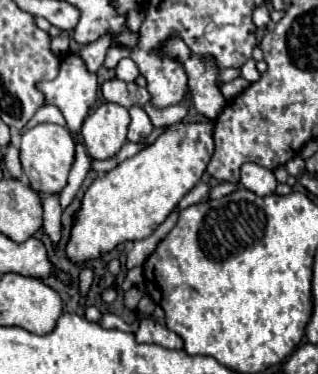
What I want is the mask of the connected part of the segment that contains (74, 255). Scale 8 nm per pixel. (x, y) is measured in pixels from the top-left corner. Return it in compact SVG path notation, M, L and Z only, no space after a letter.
M191 123L191 125L171 125L153 145L139 151L135 157L121 161L115 169L107 171L105 177L99 177L91 183L81 199L81 207L75 213L71 235L65 247L65 255L71 263L85 263L99 259L101 255L113 251L119 243L139 241L149 237L173 211L185 193L189 193L205 173L205 167L213 155L213 125L211 123Z

